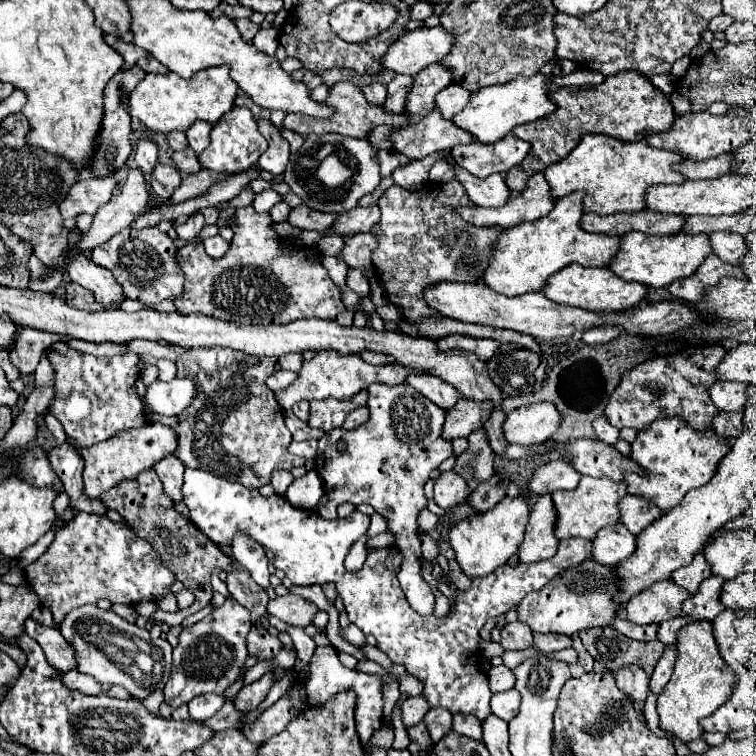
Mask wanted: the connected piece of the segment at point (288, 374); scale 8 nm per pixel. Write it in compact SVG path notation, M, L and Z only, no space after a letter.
M276 371L272 373L268 379L266 379L266 385L272 389L272 391L280 391L280 389L286 389L290 383L294 383L296 379L296 373L292 371Z

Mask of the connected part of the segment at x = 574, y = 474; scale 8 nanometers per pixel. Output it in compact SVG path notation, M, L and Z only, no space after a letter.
M556 459L534 469L534 475L528 481L528 489L536 495L554 493L558 489L574 489L578 485L580 473L566 459Z

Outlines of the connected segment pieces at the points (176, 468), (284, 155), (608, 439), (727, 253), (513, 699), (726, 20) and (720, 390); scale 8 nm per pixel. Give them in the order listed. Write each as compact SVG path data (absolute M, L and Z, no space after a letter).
M168 455L166 459L160 459L154 465L154 471L158 473L160 481L164 483L164 493L170 499L174 499L174 501L182 499L182 477L184 477L184 469L186 467L174 455Z
M262 119L258 123L258 129L260 129L262 137L268 141L268 149L258 159L258 167L272 173L272 177L278 177L284 173L288 157L290 157L288 141L280 135L280 131L268 119Z
M600 415L598 419L594 419L592 427L594 427L594 433L596 433L596 439L598 439L598 441L604 441L604 443L610 443L610 445L612 445L612 443L616 443L618 437L620 437L620 435L618 435L618 429L608 423L606 415Z
M716 231L708 235L708 241L714 249L714 253L724 261L732 265L740 265L742 257L746 255L746 241L738 233L728 233L728 231Z
M516 689L492 695L492 713L504 719L506 723L518 715L518 707L520 707L520 695Z
M718 15L718 17L714 17L712 21L710 21L710 31L726 31L728 29L728 25L732 25L734 21L730 19L730 15Z
M716 381L710 387L710 399L720 411L742 411L748 399L746 383L732 381Z

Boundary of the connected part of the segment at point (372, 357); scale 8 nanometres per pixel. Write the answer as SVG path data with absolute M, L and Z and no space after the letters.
M364 351L364 353L360 353L360 357L362 357L364 361L368 361L370 365L388 365L388 363L394 363L394 359L390 359L390 355L384 355L384 353Z

